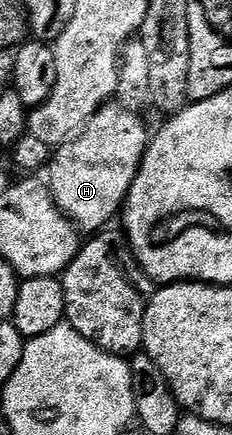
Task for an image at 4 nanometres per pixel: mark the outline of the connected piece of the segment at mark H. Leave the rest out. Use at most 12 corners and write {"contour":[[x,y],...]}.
{"contour":[[116,102],[52,153],[47,187],[85,234],[125,207],[151,132]]}

